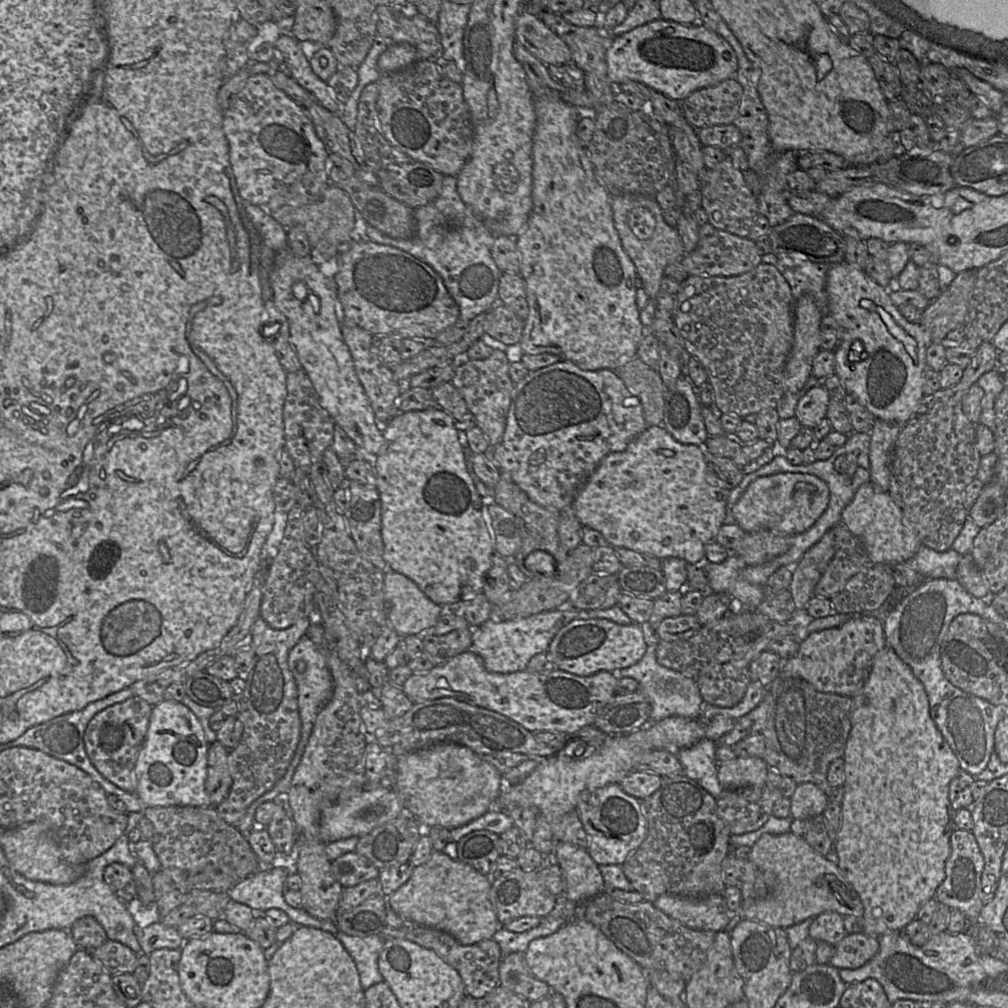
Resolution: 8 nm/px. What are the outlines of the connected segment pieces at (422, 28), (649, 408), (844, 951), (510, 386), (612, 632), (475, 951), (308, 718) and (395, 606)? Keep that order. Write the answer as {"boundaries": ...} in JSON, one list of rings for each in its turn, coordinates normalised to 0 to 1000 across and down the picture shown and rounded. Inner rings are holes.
{"boundaries":[[[[415,12],[408,17],[392,15],[395,29],[389,36],[390,44],[404,43],[414,50],[415,61],[431,61],[438,57],[438,44],[434,24]]],[[[634,354],[609,368],[621,385],[636,398],[642,424],[657,422],[663,386],[654,368],[640,361]]],[[[858,926],[840,927],[827,939],[822,957],[830,961],[851,961],[864,952],[872,942],[871,930]]],[[[490,347],[481,356],[459,356],[452,361],[451,373],[447,380],[462,399],[464,410],[472,415],[473,424],[483,434],[486,443],[492,442],[498,436],[503,419],[503,413],[509,396],[510,380],[505,371],[506,359],[497,347]]],[[[570,614],[558,622],[548,634],[544,648],[554,665],[573,671],[585,671],[594,666],[613,668],[631,659],[639,651],[642,639],[635,619],[616,620],[603,614]]],[[[386,890],[383,891],[384,897],[383,897],[383,911],[381,915],[381,920],[378,926],[376,927],[376,929],[380,933],[383,932],[404,933],[411,935],[416,938],[419,938],[420,940],[431,943],[435,948],[437,948],[440,952],[440,954],[448,958],[455,965],[460,975],[462,986],[468,988],[471,991],[480,990],[483,986],[485,986],[490,980],[492,980],[495,977],[495,958],[500,948],[497,945],[495,937],[491,933],[489,933],[489,931],[476,934],[469,938],[458,938],[442,925],[420,920],[411,915],[398,911],[387,901],[385,897],[385,891]]],[[[304,630],[301,631],[295,640],[286,649],[286,661],[287,665],[291,669],[295,680],[296,686],[296,705],[299,715],[299,729],[298,734],[293,745],[293,748],[289,754],[286,764],[292,764],[297,759],[303,742],[305,740],[307,731],[309,729],[311,719],[313,717],[315,707],[326,696],[330,688],[330,673],[324,660],[324,656],[321,650],[321,643],[315,642],[311,638]],[[296,655],[303,656],[305,662],[302,668],[297,668],[294,664],[294,657]]],[[[390,565],[381,567],[380,587],[385,619],[398,633],[420,629],[439,608],[439,602],[427,595],[409,575]]]]}

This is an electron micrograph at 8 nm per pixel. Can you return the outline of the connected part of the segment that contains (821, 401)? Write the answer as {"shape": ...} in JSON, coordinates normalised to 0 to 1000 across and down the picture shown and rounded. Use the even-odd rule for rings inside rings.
{"shape":[[[814,379],[793,397],[789,413],[797,424],[808,426],[819,414],[822,399],[822,390]]]}

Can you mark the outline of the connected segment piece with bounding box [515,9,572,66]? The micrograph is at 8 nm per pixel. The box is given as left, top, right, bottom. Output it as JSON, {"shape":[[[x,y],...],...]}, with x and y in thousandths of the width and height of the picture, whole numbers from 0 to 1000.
{"shape":[[[518,9],[511,21],[511,39],[544,65],[567,62],[565,48],[538,22],[534,11]]]}

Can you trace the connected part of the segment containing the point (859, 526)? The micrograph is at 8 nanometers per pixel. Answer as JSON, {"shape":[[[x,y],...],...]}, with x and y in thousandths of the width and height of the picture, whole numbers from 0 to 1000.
{"shape":[[[861,477],[849,487],[834,509],[834,519],[852,536],[862,556],[868,560],[899,559],[914,542],[900,513],[880,488],[870,488]]]}

